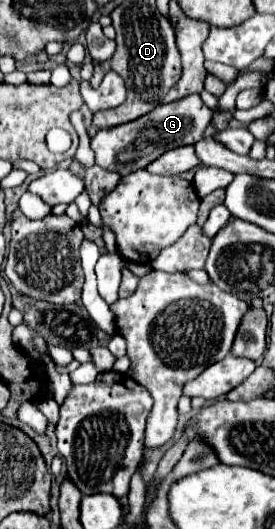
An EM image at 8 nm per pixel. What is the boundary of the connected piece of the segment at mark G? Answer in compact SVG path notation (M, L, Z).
M199 94L185 96L171 104L161 104L143 118L127 122L123 126L113 126L111 130L103 128L91 138L91 148L95 150L95 162L105 170L115 170L121 176L127 176L139 168L145 168L149 162L159 158L171 148L185 144L195 144L203 138L203 130L213 120L213 112L203 104Z

